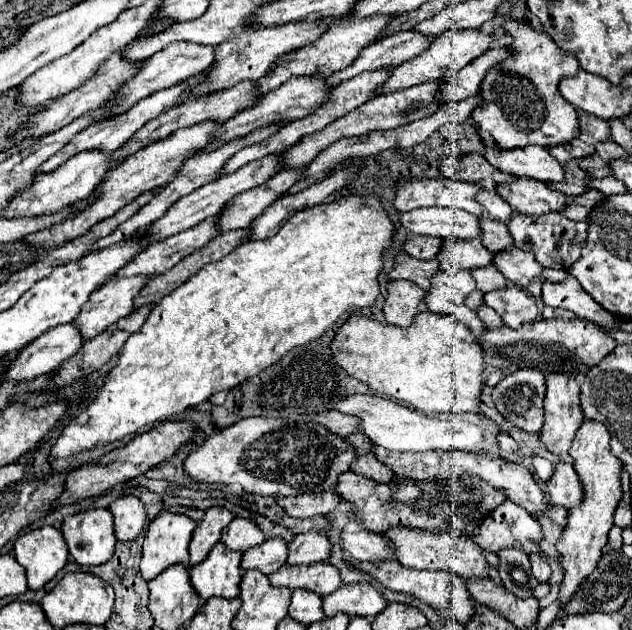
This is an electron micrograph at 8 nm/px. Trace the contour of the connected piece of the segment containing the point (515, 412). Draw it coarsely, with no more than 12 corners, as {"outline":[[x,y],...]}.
{"outline":[[518,370],[492,388],[496,410],[542,430],[546,376]]}

